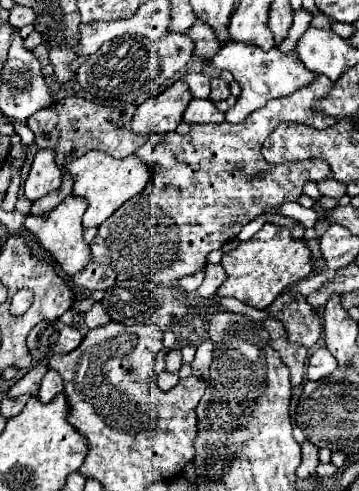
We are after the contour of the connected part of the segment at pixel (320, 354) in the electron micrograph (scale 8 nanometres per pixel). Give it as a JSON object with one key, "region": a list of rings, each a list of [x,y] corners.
{"region":[[[320,347],[312,353],[312,357],[308,359],[308,369],[306,375],[308,379],[322,379],[328,377],[328,373],[332,373],[338,367],[338,361],[332,357],[332,353],[328,353],[326,347]]]}

